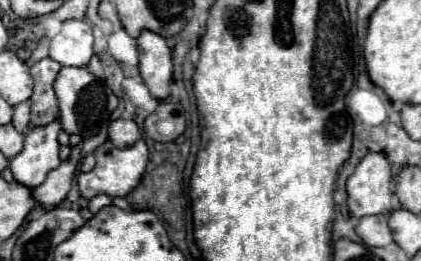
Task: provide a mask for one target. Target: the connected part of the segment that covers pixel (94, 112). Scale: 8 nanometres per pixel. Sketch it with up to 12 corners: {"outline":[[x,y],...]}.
{"outline":[[63,66],[55,80],[67,134],[97,134],[117,108],[87,68]]}

